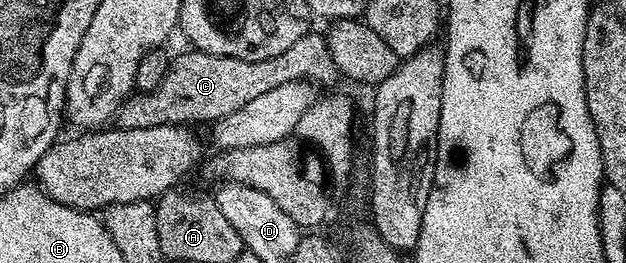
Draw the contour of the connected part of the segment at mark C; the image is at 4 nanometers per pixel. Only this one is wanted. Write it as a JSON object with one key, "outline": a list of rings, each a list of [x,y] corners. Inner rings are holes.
{"outline":[[[317,32],[300,36],[300,40],[292,44],[292,48],[287,48],[285,52],[280,52],[280,56],[268,60],[221,58],[196,49],[191,49],[189,53],[171,61],[157,90],[131,93],[116,115],[117,125],[121,129],[184,126],[195,124],[194,122],[213,124],[236,112],[236,108],[244,108],[244,104],[256,100],[256,96],[271,88],[280,88],[280,84],[313,80],[322,87],[330,86],[340,78],[325,37]]]}

